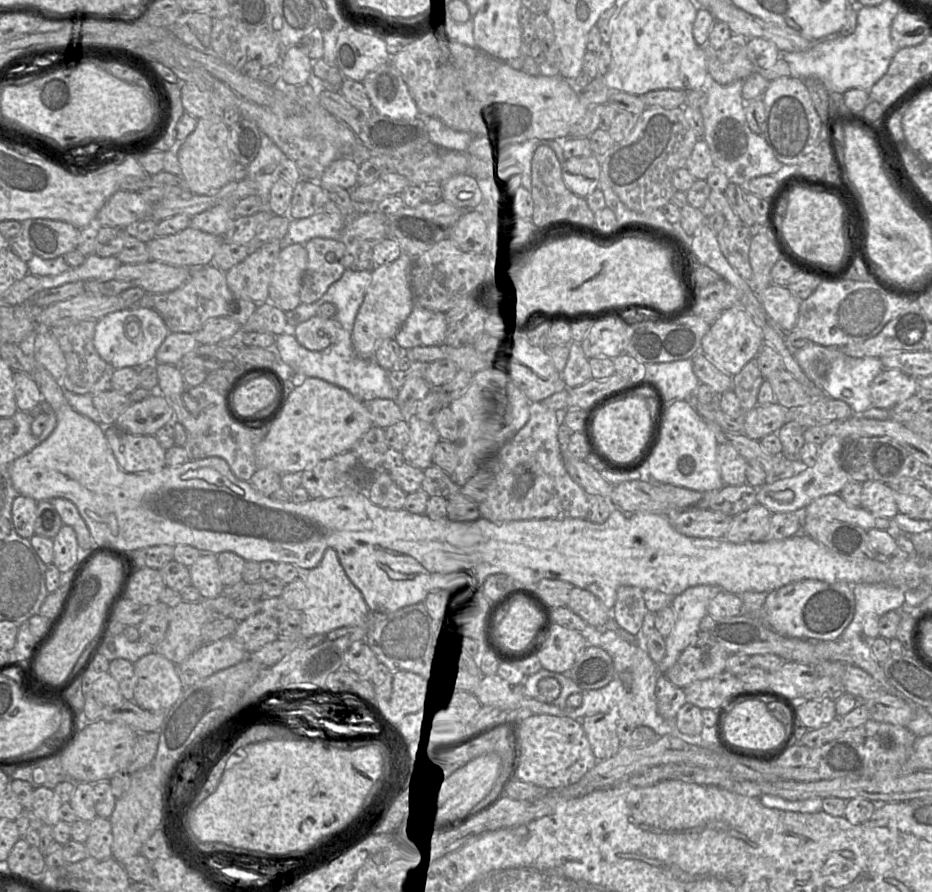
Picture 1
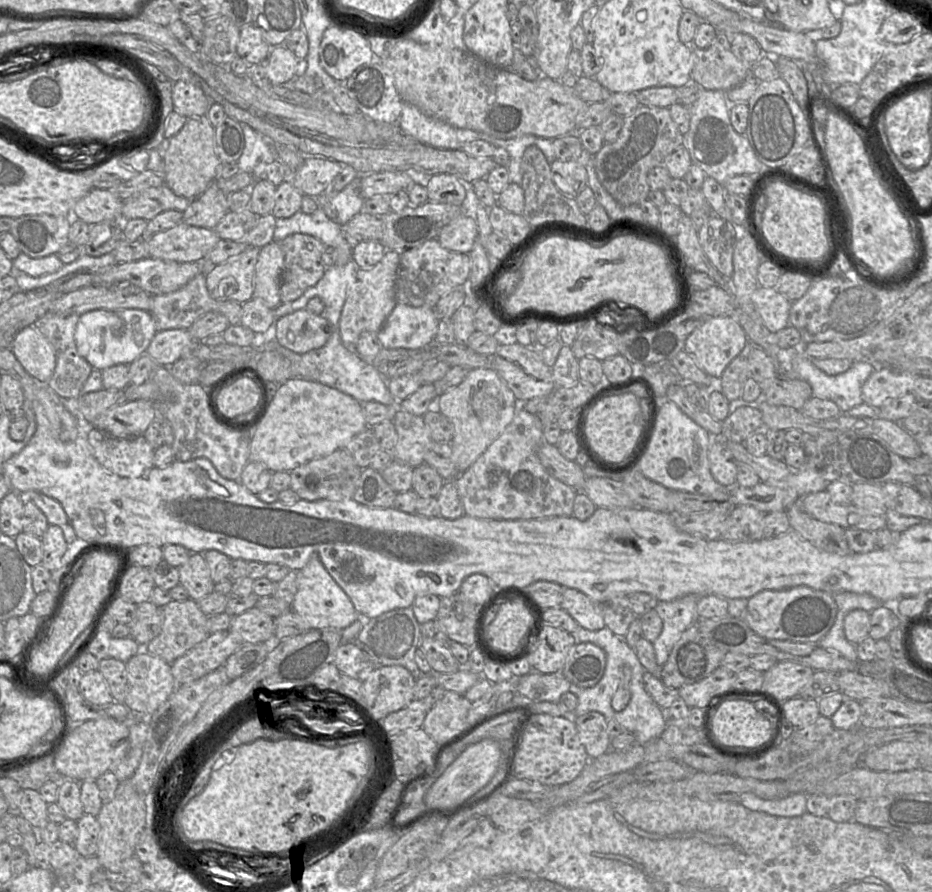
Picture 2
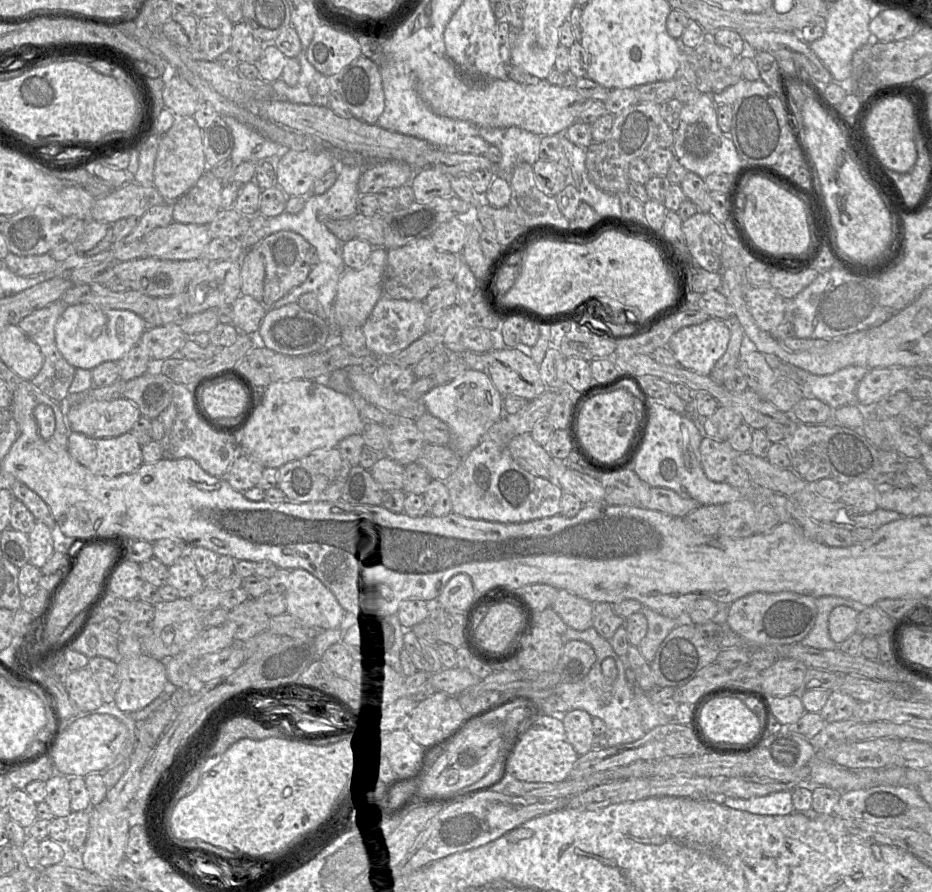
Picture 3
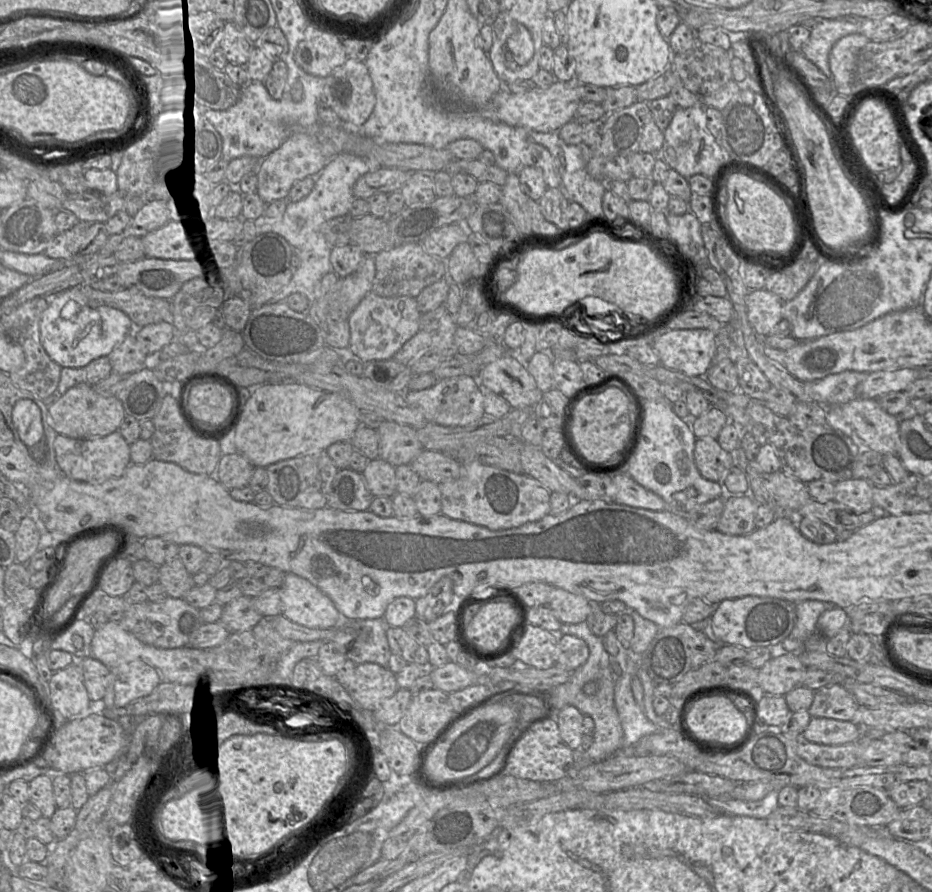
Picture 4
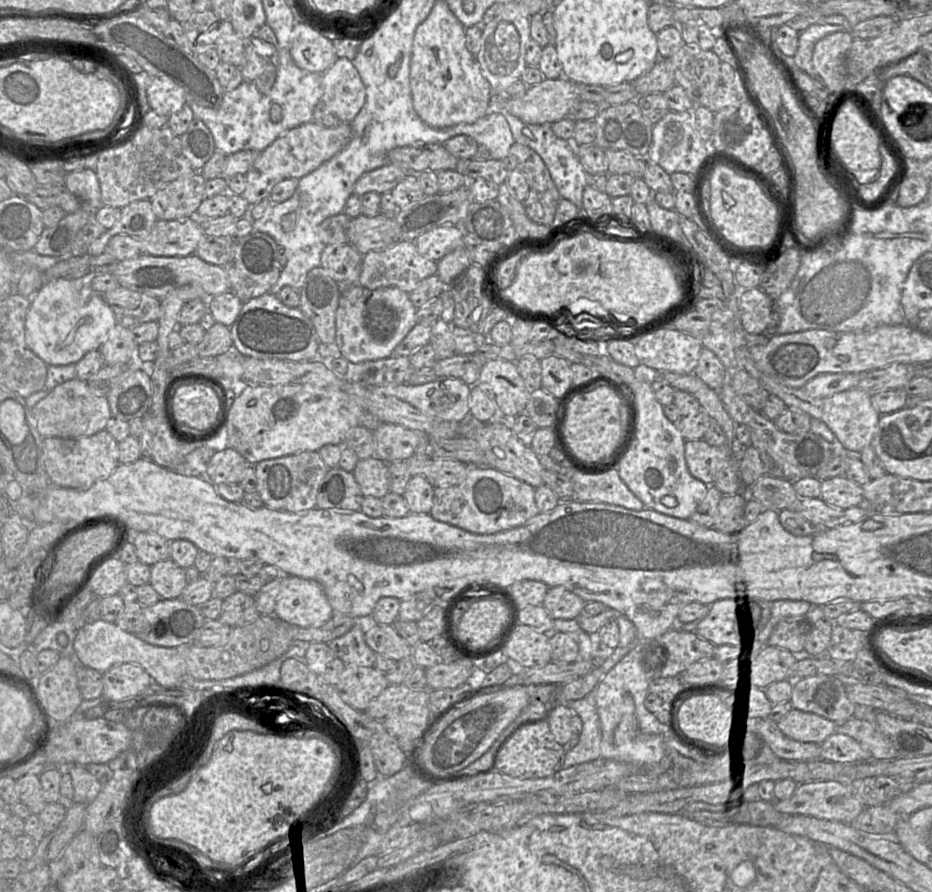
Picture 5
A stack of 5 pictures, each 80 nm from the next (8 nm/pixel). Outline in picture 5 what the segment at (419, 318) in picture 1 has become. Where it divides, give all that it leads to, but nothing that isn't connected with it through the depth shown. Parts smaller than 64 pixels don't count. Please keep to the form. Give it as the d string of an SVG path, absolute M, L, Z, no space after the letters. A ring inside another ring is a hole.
M359 284L342 288L339 305L336 311L336 353L354 363L371 359L382 359L394 354L396 346L407 336L418 323L417 308L411 302L408 293L394 287L368 289Z

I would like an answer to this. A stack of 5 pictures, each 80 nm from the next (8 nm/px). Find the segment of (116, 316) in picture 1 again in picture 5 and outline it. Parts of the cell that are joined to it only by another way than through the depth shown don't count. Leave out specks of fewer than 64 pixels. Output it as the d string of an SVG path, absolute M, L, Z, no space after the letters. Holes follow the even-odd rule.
M59 278L46 281L31 296L25 318L25 342L47 365L76 364L86 353L99 350L117 324L114 312L88 280Z

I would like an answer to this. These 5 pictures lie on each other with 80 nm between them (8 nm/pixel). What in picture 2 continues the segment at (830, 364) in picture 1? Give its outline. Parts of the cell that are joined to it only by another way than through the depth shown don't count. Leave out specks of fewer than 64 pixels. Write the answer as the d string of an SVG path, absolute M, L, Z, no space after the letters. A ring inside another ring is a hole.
M798 350L794 351L792 355L792 366L799 374L799 378L810 385L813 397L831 400L839 406L843 413L846 413L851 408L863 403L862 387L879 365L870 360L859 360L854 361L852 366L844 373L828 375L814 365L813 359Z

